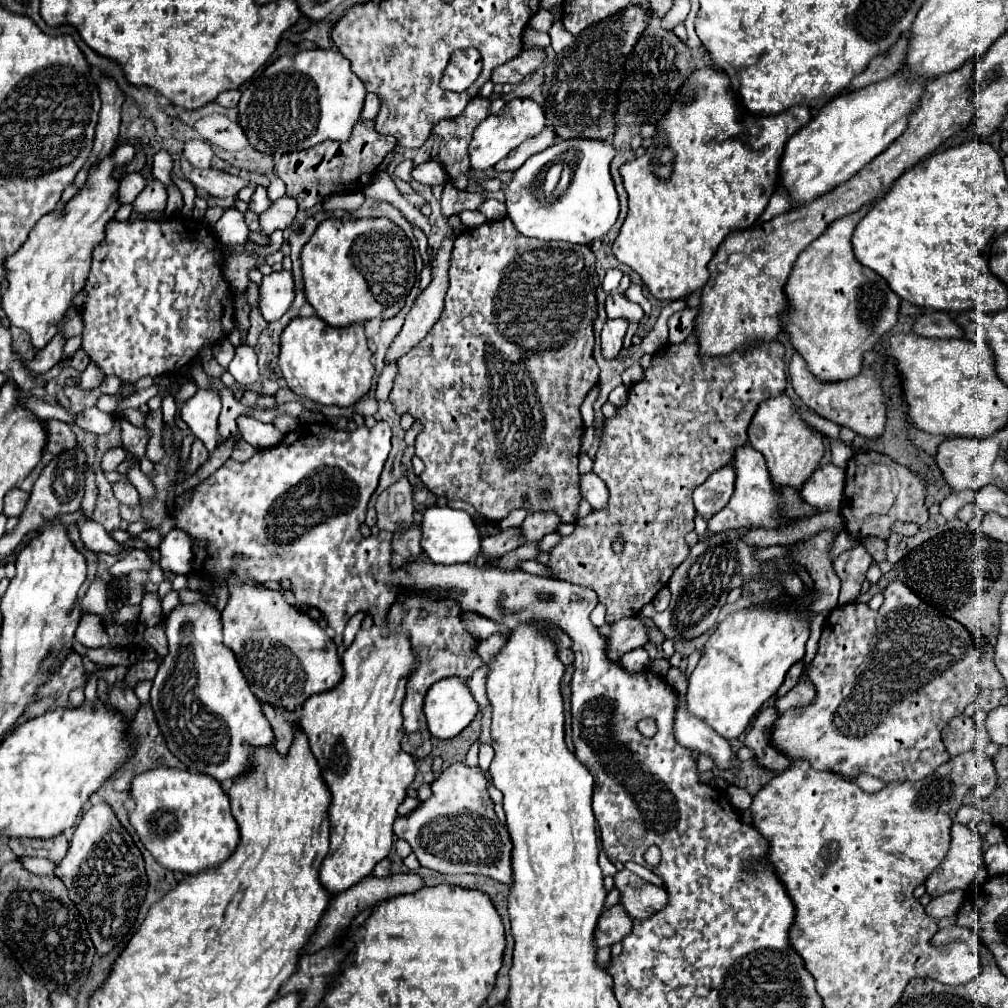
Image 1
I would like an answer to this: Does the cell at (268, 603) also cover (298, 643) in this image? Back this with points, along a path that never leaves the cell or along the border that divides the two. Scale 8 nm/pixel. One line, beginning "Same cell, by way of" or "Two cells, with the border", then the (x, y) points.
Same cell, by way of (283, 622)

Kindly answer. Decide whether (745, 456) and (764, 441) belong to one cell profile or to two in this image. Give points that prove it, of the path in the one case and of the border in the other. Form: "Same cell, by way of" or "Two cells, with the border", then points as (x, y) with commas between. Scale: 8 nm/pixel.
Two cells, with the border (749, 444), (756, 451), (760, 451), (766, 458), (770, 475), (773, 477), (777, 488), (792, 486), (800, 490)

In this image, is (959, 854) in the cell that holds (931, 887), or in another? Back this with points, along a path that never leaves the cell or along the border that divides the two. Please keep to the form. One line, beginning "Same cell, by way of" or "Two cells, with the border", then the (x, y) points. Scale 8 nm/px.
Same cell, by way of (947, 872)

